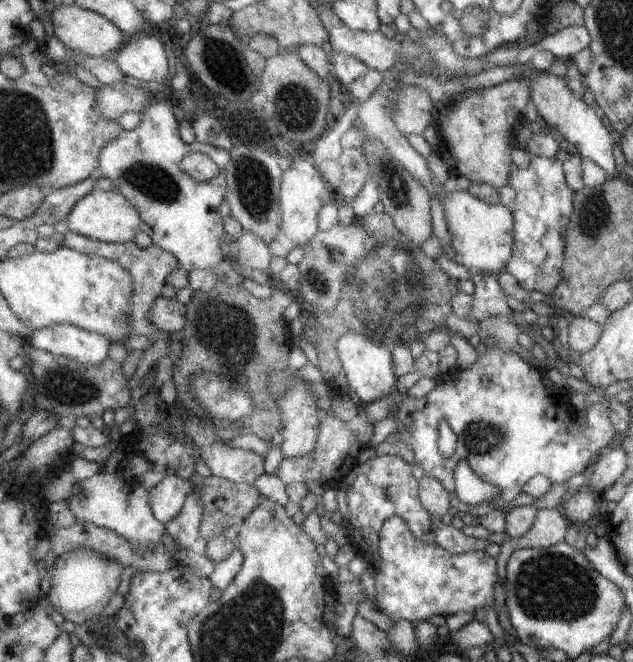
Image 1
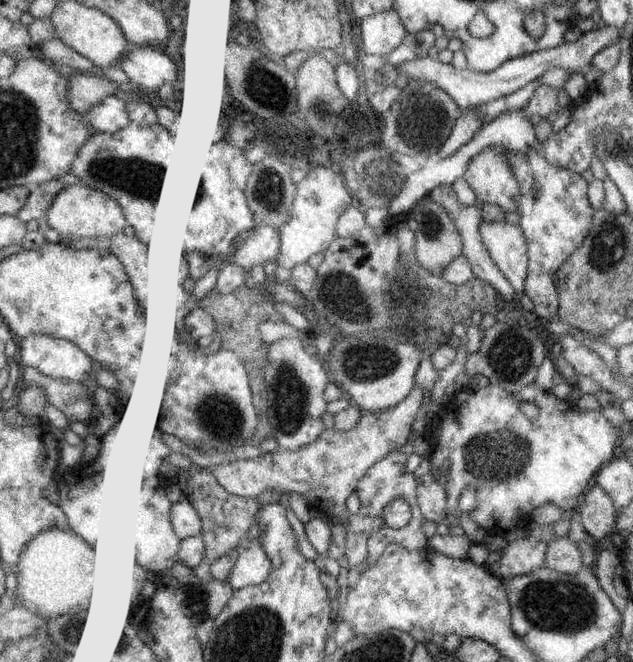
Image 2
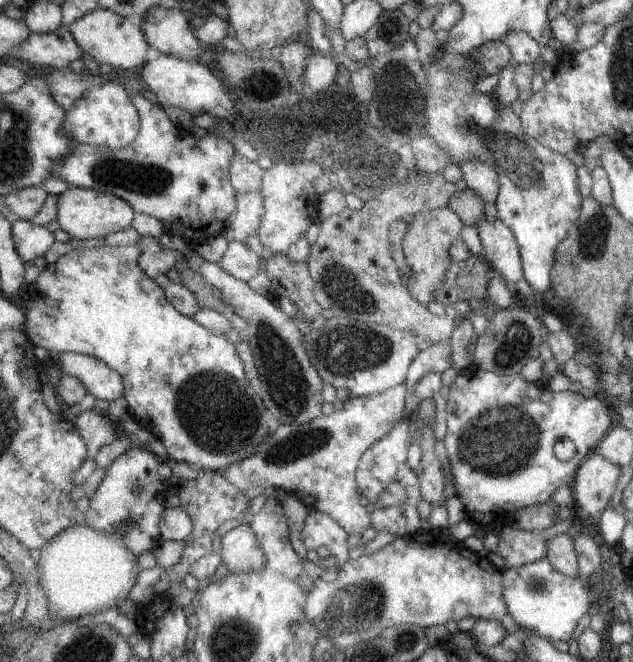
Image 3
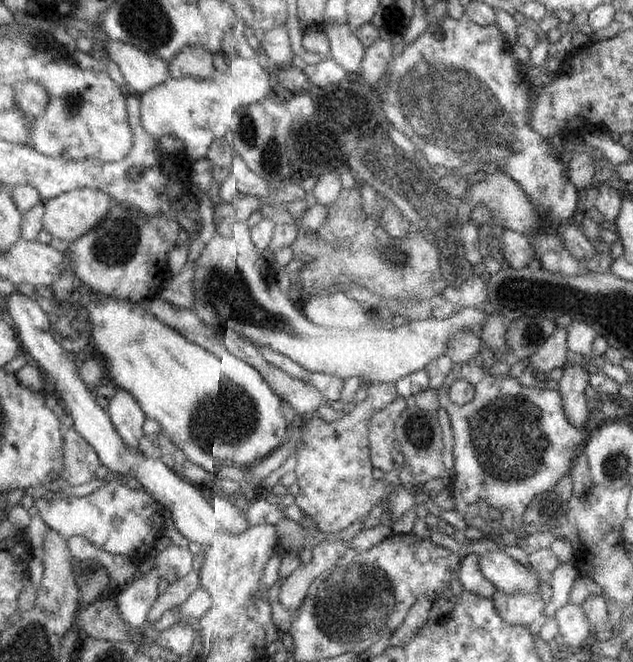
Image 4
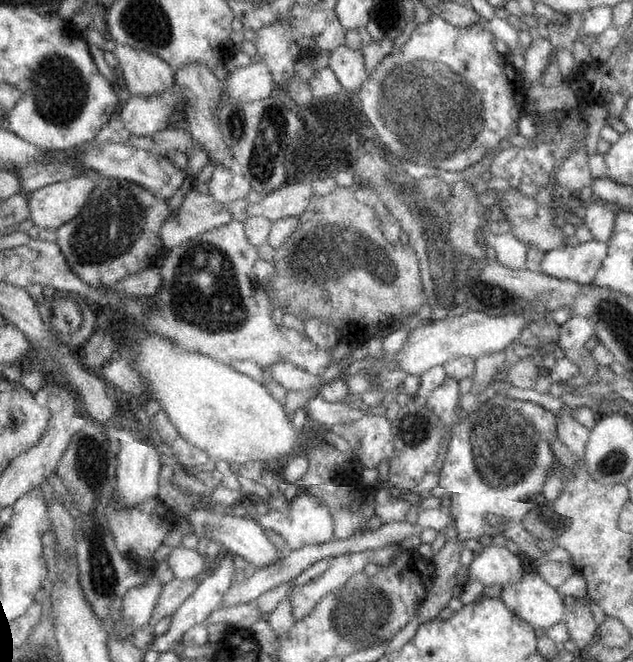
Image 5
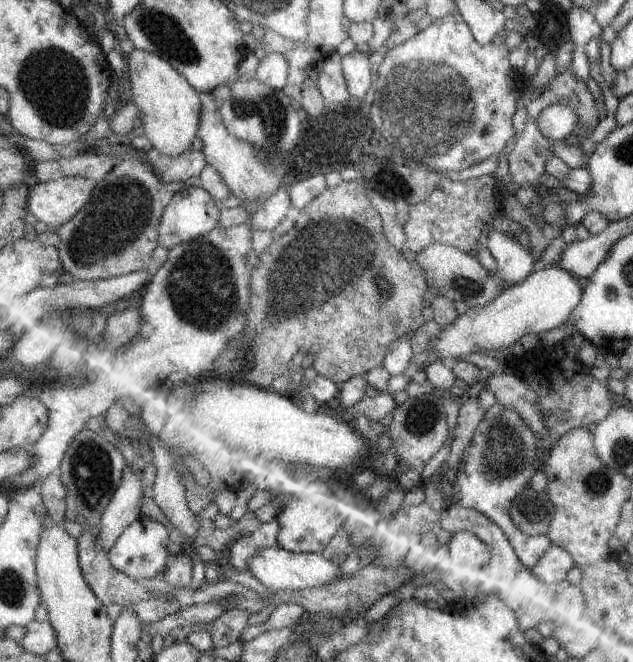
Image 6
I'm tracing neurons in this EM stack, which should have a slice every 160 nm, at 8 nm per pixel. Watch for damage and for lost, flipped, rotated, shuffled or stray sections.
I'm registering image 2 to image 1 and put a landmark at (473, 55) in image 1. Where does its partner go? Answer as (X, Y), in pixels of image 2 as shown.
(497, 72)

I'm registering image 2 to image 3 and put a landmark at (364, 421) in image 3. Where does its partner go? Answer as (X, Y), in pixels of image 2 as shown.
(371, 433)

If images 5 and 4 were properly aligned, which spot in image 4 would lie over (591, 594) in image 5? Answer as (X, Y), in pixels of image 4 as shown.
(584, 585)

